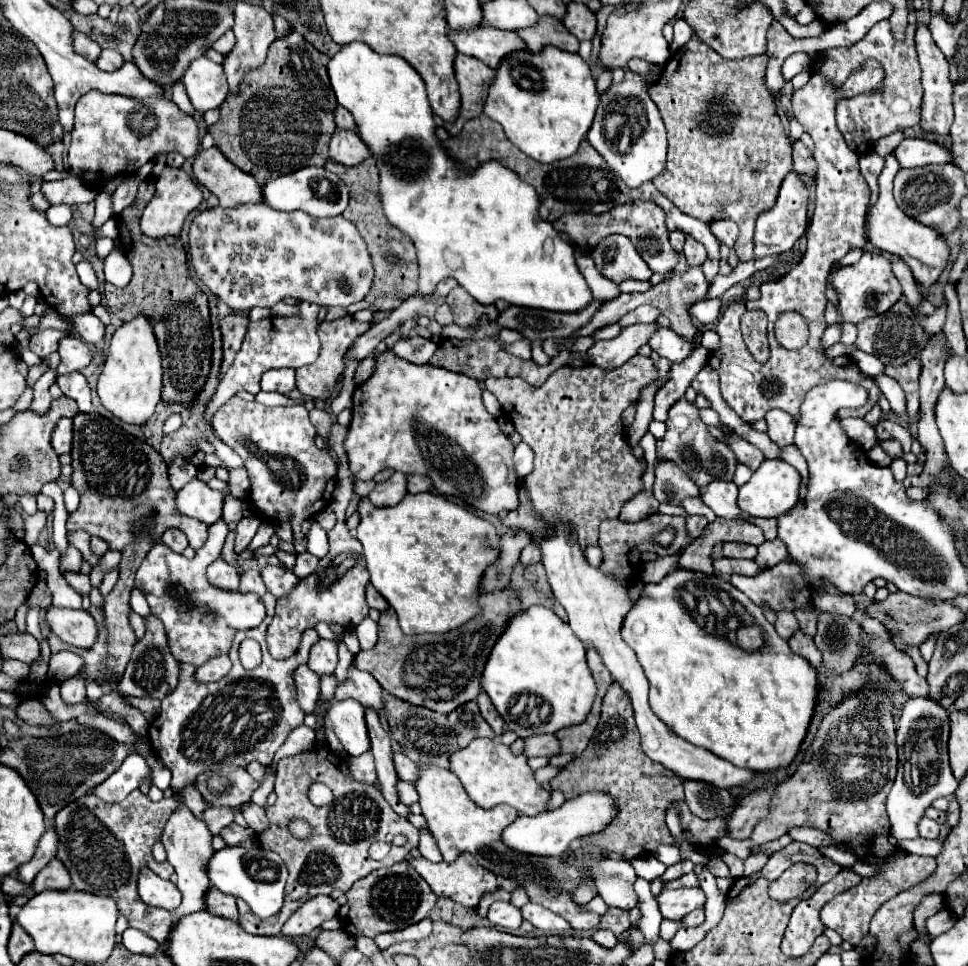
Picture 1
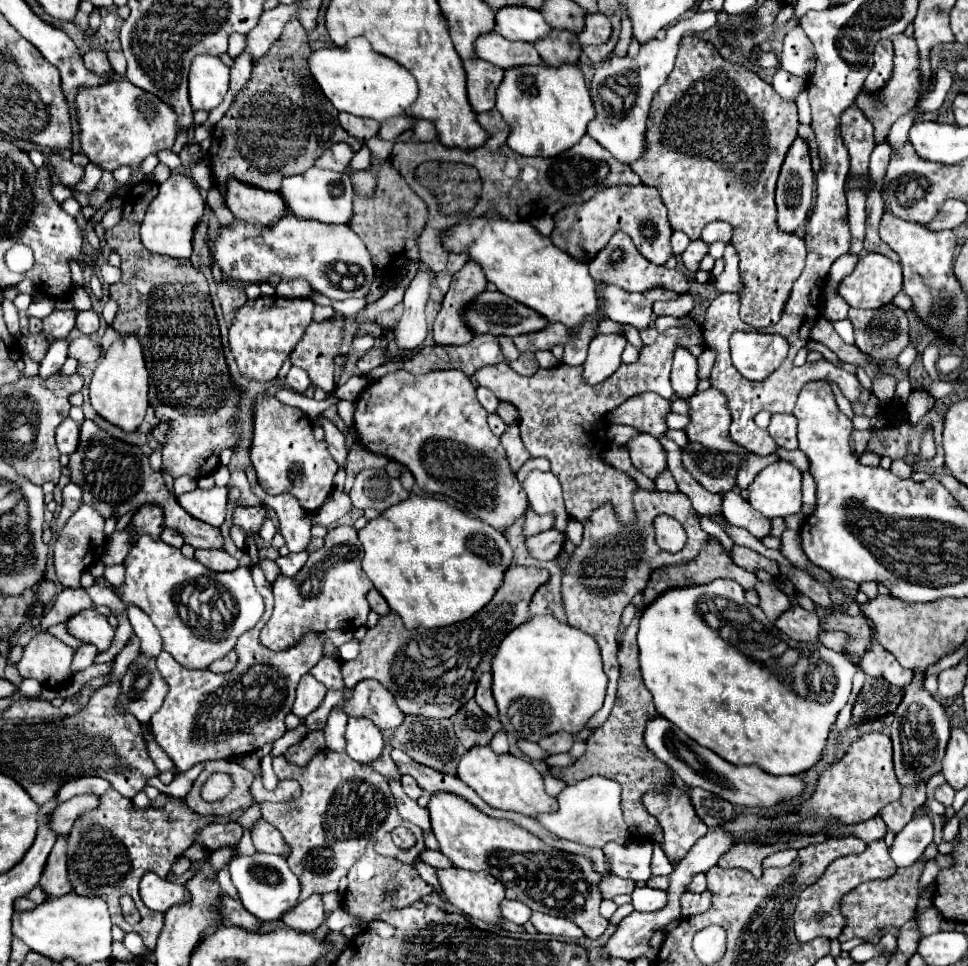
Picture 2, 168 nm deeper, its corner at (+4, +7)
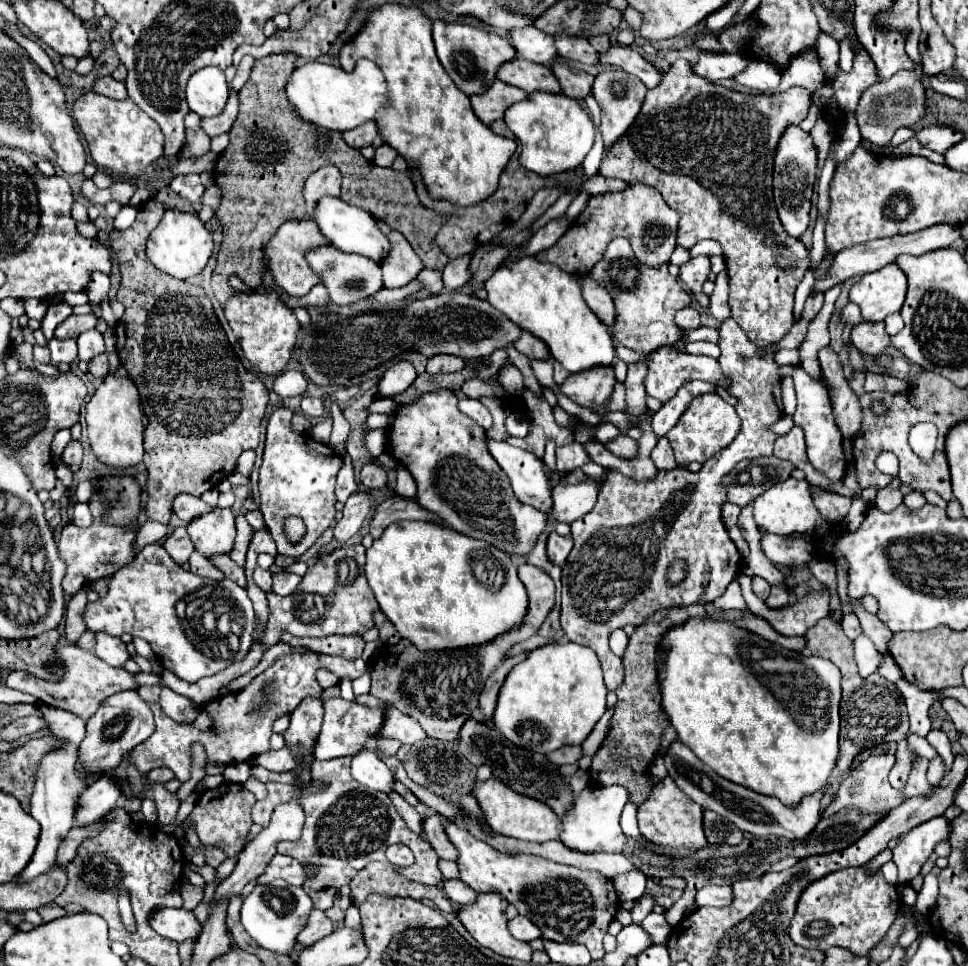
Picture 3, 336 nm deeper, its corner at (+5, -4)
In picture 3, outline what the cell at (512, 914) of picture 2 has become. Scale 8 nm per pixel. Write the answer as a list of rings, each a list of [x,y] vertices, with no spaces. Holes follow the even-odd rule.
[[[517,915],[515,919],[509,921],[509,931],[511,931],[511,935],[513,935],[515,939],[525,941],[525,943],[541,937],[539,927],[533,925],[533,923],[531,923],[527,917],[523,917],[523,915]]]

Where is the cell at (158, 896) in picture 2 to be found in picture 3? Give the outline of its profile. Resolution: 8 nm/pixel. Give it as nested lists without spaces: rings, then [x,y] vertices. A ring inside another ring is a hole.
[[[159,909],[151,917],[151,927],[177,943],[183,941],[197,941],[201,933],[201,923],[195,919],[193,911],[185,909]]]

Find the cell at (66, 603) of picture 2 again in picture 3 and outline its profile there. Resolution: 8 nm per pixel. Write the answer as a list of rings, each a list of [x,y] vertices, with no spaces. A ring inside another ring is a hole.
[[[161,545],[143,547],[135,559],[119,569],[105,597],[87,603],[85,623],[91,631],[103,631],[113,637],[129,633],[145,639],[155,651],[163,669],[173,671],[187,683],[197,683],[201,677],[215,675],[235,661],[245,659],[253,645],[253,603],[239,585],[229,579],[213,581],[177,565]],[[211,617],[209,625],[203,619]],[[227,619],[229,633],[221,631],[219,623]]]

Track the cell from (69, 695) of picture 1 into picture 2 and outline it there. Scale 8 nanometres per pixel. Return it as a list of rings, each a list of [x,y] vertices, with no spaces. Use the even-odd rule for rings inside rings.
[[[82,644],[82,648],[78,648],[76,654],[74,654],[72,672],[82,672],[82,670],[86,670],[86,668],[94,662],[96,654],[98,654],[96,646],[92,646],[92,644]]]

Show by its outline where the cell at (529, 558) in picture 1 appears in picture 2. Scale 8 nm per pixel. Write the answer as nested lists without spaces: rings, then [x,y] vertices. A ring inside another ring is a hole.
[[[552,528],[552,530],[540,532],[538,536],[528,538],[526,548],[528,548],[530,556],[534,556],[538,560],[554,560],[562,550],[562,542],[564,542],[562,532]]]

